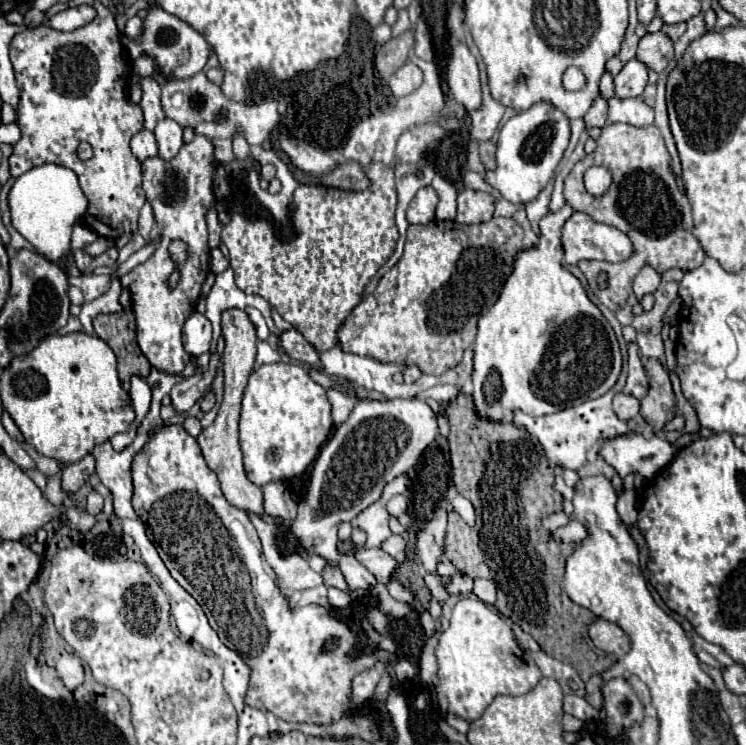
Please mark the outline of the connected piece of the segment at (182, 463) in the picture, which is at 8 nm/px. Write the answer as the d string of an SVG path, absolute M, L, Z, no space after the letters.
M182 424L162 428L146 442L146 448L134 456L132 480L132 506L146 524L146 532L152 544L158 546L158 554L162 556L166 568L204 608L204 614L222 644L236 650L246 660L250 668L246 702L260 710L266 708L268 712L294 724L332 724L352 716L356 712L352 706L352 678L358 672L374 668L376 658L372 654L362 654L356 648L356 636L352 630L342 620L334 618L326 608L310 604L306 608L292 610L288 606L286 596L278 588L278 576L274 576L274 570L262 556L262 544L250 524L248 514L226 502L218 478L210 472L206 460L202 460L198 440L190 436Z

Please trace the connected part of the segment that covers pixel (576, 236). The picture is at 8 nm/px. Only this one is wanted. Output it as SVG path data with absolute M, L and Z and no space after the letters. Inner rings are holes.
M574 212L566 220L562 246L568 264L578 264L580 260L622 262L632 254L632 242L624 232L592 220L584 212Z

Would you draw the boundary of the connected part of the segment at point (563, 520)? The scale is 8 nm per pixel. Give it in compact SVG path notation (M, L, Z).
M558 512L558 514L550 514L550 516L544 520L544 528L546 528L548 532L554 532L556 528L566 526L568 522L570 522L570 518L568 518L564 512Z

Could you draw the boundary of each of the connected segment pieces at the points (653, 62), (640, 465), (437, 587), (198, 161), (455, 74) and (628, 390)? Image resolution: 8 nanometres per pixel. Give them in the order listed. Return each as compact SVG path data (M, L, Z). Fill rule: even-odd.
M664 32L646 34L640 38L636 58L654 72L664 72L668 62L674 60L674 40Z
M626 434L610 440L600 456L622 476L638 474L644 480L654 478L670 460L674 460L676 446L664 436L644 438L642 434Z
M426 573L424 577L425 584L428 586L432 597L435 598L440 604L448 600L449 594L441 584L440 576L438 574Z
M196 134L190 144L184 144L178 156L170 162L162 160L160 156L142 162L142 188L154 208L154 216L162 232L162 242L160 248L144 264L138 264L134 270L124 274L120 282L132 294L138 346L148 362L156 370L162 370L166 374L182 374L184 366L190 362L190 354L182 346L182 326L194 312L196 300L200 296L200 286L210 270L210 248L204 212L214 200L212 176L214 148L202 134ZM172 240L182 240L188 246L188 258L182 264L176 264L168 254L168 246ZM174 270L180 272L180 280L176 288L168 288L168 276Z
M464 44L452 48L446 78L448 78L450 96L456 98L468 112L478 110L482 106L478 64Z
M630 342L628 344L628 382L624 386L624 394L630 394L634 398L642 398L648 392L648 376L644 372L644 366L640 362L638 354L638 344Z

